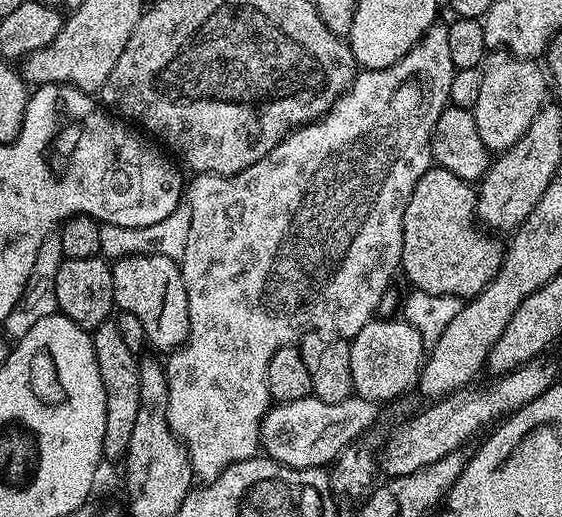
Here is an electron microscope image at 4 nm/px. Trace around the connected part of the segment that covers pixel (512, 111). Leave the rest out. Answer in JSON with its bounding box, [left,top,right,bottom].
[471,50,546,152]

